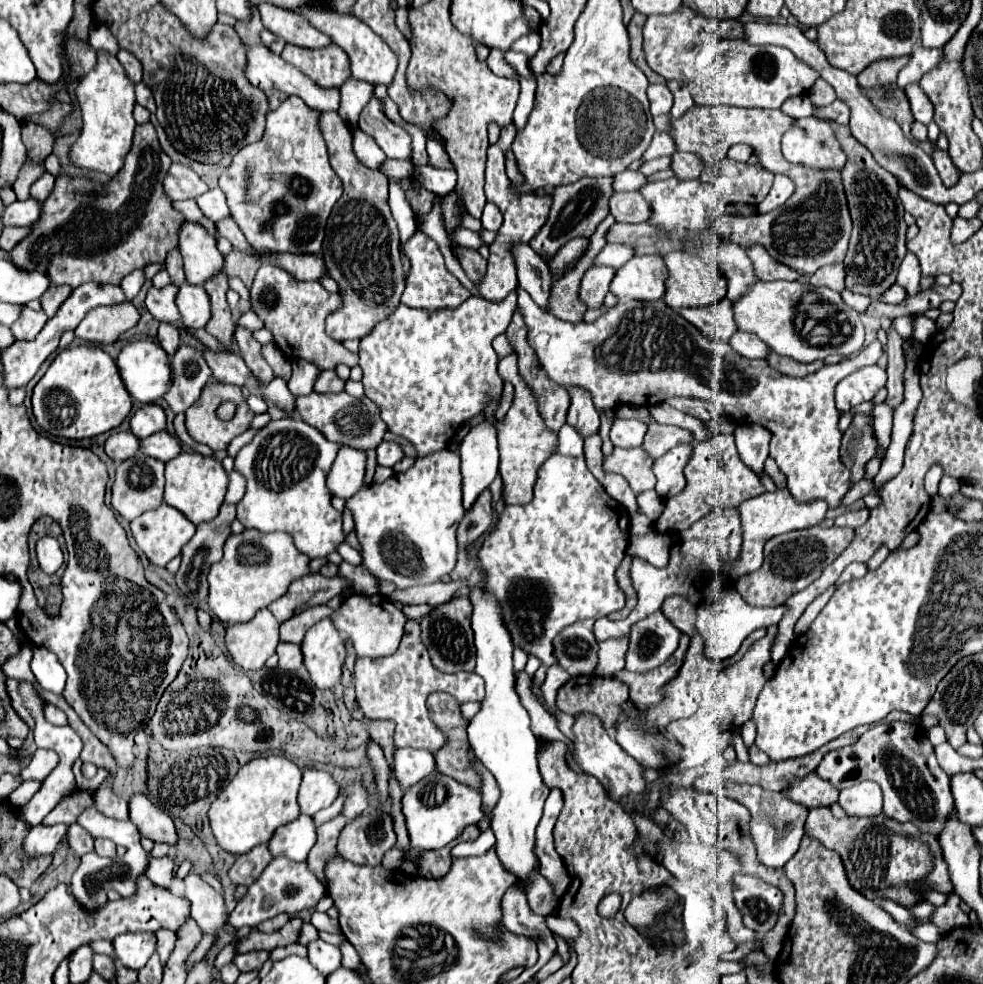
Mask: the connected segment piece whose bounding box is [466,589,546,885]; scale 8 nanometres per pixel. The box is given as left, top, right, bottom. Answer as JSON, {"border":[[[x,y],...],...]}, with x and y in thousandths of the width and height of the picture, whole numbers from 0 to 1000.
{"border":[[[480,599],[478,609],[482,615],[480,641],[484,649],[482,682],[494,692],[494,706],[488,714],[488,723],[476,733],[474,745],[484,769],[507,794],[509,812],[501,824],[505,863],[509,875],[525,889],[527,899],[531,899],[531,895],[537,893],[543,883],[547,883],[547,871],[543,869],[543,842],[551,830],[555,798],[551,798],[551,790],[547,786],[545,749],[539,741],[539,729],[525,704],[525,686],[521,682],[523,655],[515,643],[515,637],[511,635],[507,615],[503,607],[490,599]]]}

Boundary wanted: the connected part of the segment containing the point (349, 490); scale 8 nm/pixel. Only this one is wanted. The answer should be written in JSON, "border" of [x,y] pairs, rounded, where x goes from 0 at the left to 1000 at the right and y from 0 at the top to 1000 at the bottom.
{"border":[[[346,454],[338,479],[334,483],[334,497],[338,503],[356,507],[366,499],[372,475],[372,460],[356,454]]]}

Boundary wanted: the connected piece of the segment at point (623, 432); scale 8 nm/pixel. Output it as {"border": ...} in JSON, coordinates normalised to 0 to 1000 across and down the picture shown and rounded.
{"border":[[[627,426],[621,438],[621,448],[625,454],[651,454],[657,442],[657,432],[647,426]]]}

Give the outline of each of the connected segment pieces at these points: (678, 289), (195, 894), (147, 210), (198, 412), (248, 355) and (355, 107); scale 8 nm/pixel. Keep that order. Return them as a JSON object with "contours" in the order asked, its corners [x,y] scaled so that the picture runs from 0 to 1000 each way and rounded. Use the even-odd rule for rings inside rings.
{"contours":[[[[684,255],[684,257],[675,259],[673,263],[675,263],[678,275],[680,275],[675,306],[684,314],[692,314],[692,312],[718,312],[718,310],[730,308],[732,304],[739,302],[739,284],[730,275],[724,275],[708,259],[702,259],[698,255]]],[[[191,887],[185,897],[189,901],[189,912],[195,918],[193,932],[201,938],[203,944],[220,950],[222,944],[232,936],[228,912],[220,908],[212,897],[208,897],[199,887]]],[[[151,123],[140,127],[136,133],[136,147],[128,158],[128,166],[110,188],[98,190],[96,184],[85,180],[59,180],[55,194],[43,206],[43,216],[33,229],[31,239],[26,239],[14,253],[8,255],[10,267],[24,275],[41,275],[51,282],[51,290],[71,290],[77,294],[83,288],[96,286],[102,290],[122,290],[124,282],[136,273],[149,271],[153,267],[167,267],[169,259],[181,249],[181,229],[187,225],[187,218],[175,212],[175,206],[165,198],[165,180],[173,170],[173,160],[163,151],[159,131]]],[[[216,387],[216,389],[212,389],[210,395],[205,397],[203,405],[189,418],[189,436],[191,436],[193,444],[195,444],[199,450],[208,450],[208,452],[216,454],[218,458],[222,458],[222,456],[230,456],[232,450],[234,450],[240,442],[248,440],[248,438],[252,436],[256,424],[258,424],[258,420],[252,416],[250,408],[246,405],[246,399],[244,399],[244,395],[242,395],[240,391],[226,391],[226,389],[222,389],[222,387]],[[230,408],[234,408],[234,410],[240,412],[240,422],[238,422],[234,428],[226,428],[226,426],[220,422],[220,416],[222,416],[226,410],[230,410]]],[[[241,331],[238,343],[244,354],[244,362],[256,380],[260,381],[264,387],[275,387],[275,383],[279,383],[279,379],[267,363],[266,350],[258,345],[256,336]]],[[[354,80],[348,88],[346,88],[346,119],[352,121],[352,125],[356,129],[364,127],[364,113],[368,113],[368,107],[372,107],[378,101],[380,88],[372,82],[364,82],[364,80]]]]}

